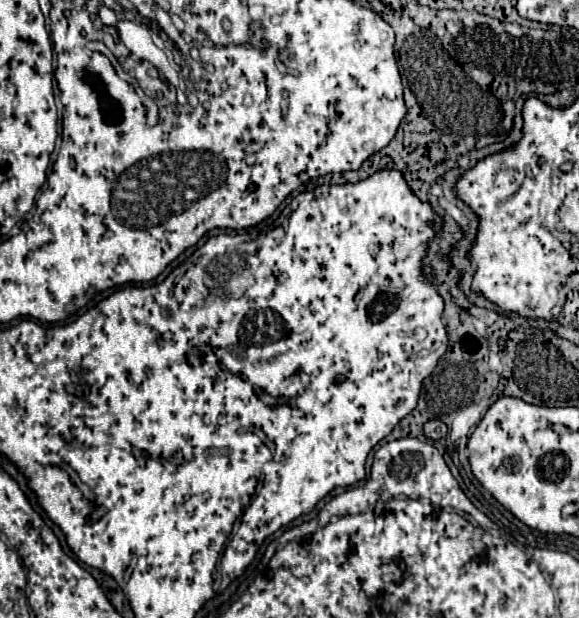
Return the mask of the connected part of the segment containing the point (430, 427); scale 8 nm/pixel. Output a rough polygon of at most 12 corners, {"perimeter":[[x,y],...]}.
{"perimeter":[[429,420],[423,434],[431,440],[447,436],[447,426],[441,420]]}

